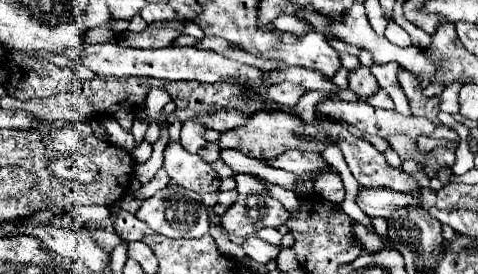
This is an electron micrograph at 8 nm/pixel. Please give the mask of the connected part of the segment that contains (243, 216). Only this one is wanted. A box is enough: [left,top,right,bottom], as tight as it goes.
[221,174,289,236]

